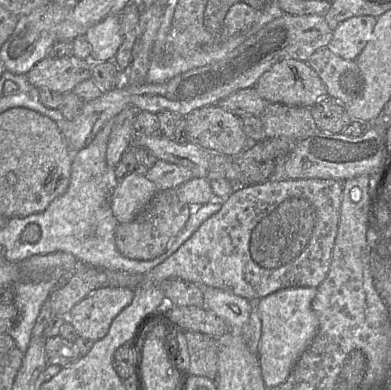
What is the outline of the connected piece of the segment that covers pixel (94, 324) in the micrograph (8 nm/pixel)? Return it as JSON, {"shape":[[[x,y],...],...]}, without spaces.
{"shape":[[[103,286],[78,302],[67,317],[78,336],[97,341],[103,338],[113,319],[133,300],[134,290]]]}

